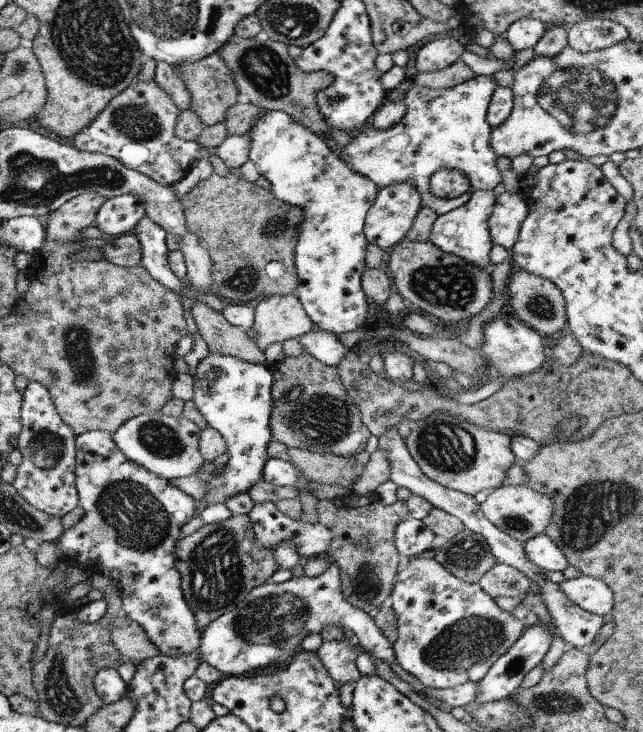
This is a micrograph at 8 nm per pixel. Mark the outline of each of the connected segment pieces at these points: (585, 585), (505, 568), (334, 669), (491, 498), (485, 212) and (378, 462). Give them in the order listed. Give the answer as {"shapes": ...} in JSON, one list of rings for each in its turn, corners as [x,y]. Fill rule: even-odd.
{"shapes":[[[[581,575],[566,579],[559,583],[559,590],[571,604],[577,604],[579,608],[591,614],[602,617],[611,612],[614,602],[611,589],[591,576]]],[[[496,562],[479,578],[477,584],[491,598],[495,596],[519,598],[529,592],[531,580],[512,566]]],[[[345,633],[340,640],[321,643],[315,651],[323,668],[327,668],[327,674],[331,676],[331,680],[335,680],[335,684],[339,687],[345,682],[356,683],[359,680],[360,672],[355,664],[355,658],[359,652],[356,648],[357,643],[354,637],[349,637]]],[[[515,485],[495,488],[486,499],[479,503],[479,508],[483,516],[501,531],[511,536],[524,546],[525,542],[535,535],[543,533],[545,527],[552,521],[552,513],[554,512],[554,504],[550,498],[531,490],[529,486]]],[[[494,191],[472,192],[465,204],[445,212],[445,214],[437,215],[437,218],[431,224],[427,242],[431,242],[435,248],[439,248],[445,254],[452,254],[457,258],[461,258],[461,260],[465,260],[465,262],[469,262],[469,264],[475,264],[477,268],[490,271],[492,266],[489,263],[488,254],[492,242],[489,238],[487,220],[489,220],[493,204],[495,204]]],[[[376,449],[369,459],[369,464],[359,474],[355,484],[351,486],[352,492],[363,495],[374,495],[374,490],[389,479],[389,462],[383,450]]]]}

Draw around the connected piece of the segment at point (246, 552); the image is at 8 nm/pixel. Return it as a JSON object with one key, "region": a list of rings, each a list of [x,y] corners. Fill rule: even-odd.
{"region":[[[247,515],[204,524],[192,534],[180,538],[174,553],[174,567],[181,579],[183,600],[200,630],[224,612],[229,612],[250,590],[268,582],[277,570],[272,550],[255,544]]]}

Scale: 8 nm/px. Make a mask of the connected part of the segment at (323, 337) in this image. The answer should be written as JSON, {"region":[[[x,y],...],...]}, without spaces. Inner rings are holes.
{"region":[[[309,330],[298,336],[296,340],[305,348],[305,353],[309,353],[320,363],[330,367],[336,367],[348,350],[339,342],[339,338],[335,334],[327,331]]]}

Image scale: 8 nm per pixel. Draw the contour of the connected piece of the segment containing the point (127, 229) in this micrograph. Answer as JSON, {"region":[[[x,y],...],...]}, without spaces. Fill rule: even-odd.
{"region":[[[121,195],[105,199],[93,218],[92,226],[103,234],[117,237],[131,233],[135,222],[145,215],[143,202],[137,196]]]}

